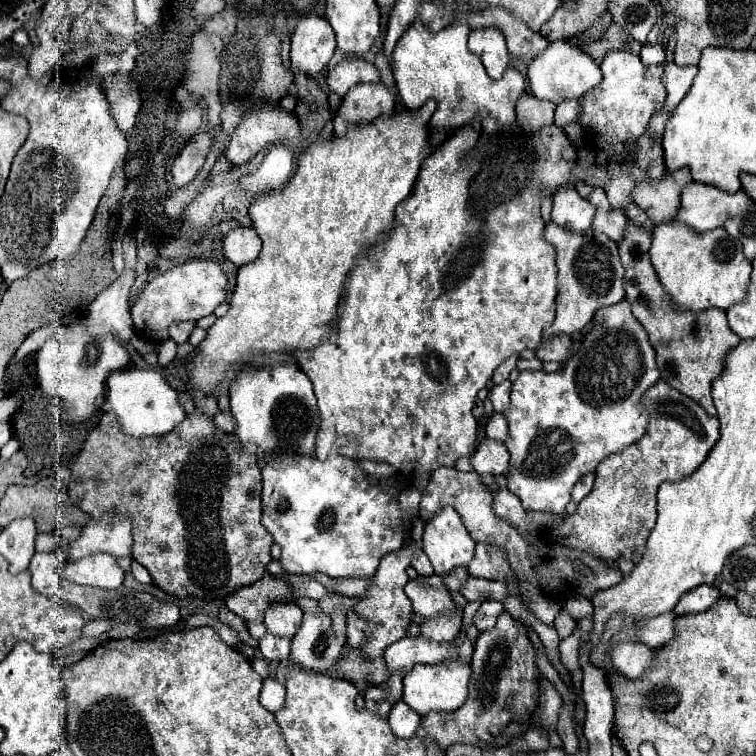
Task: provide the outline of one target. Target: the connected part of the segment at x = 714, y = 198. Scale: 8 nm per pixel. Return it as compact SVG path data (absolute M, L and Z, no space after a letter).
M690 182L680 194L678 214L672 218L698 232L708 232L724 226L728 218L744 214L748 210L750 198L744 190L736 194L726 194L714 186L698 186Z

